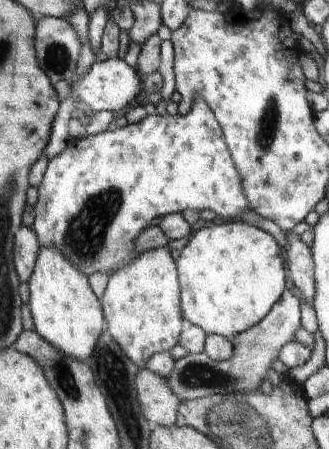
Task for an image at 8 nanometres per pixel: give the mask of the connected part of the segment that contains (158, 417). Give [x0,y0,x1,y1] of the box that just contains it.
[135,368,182,427]

